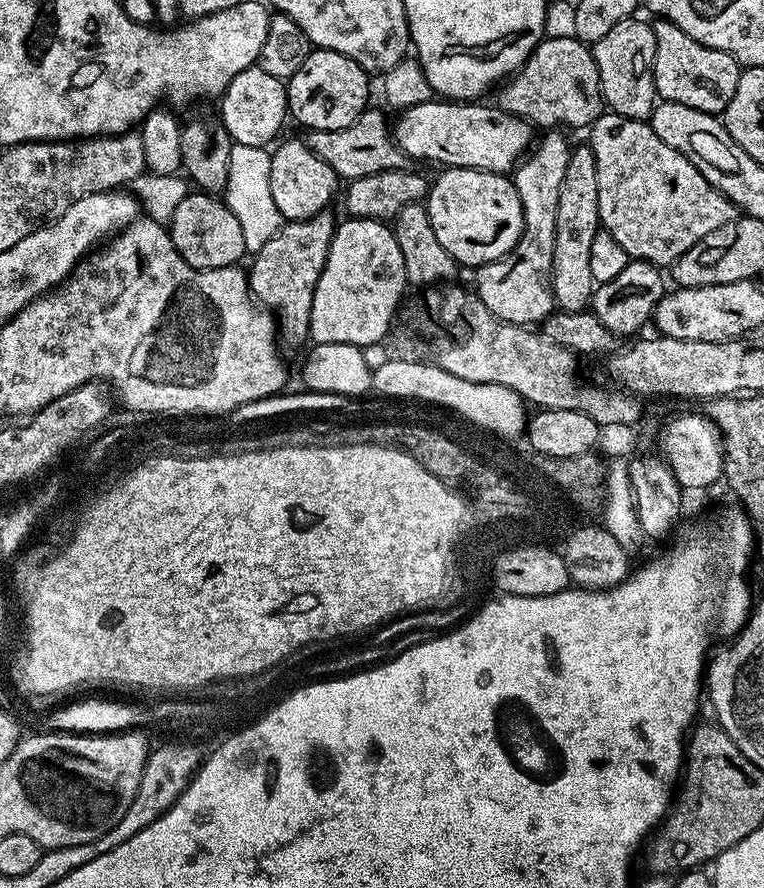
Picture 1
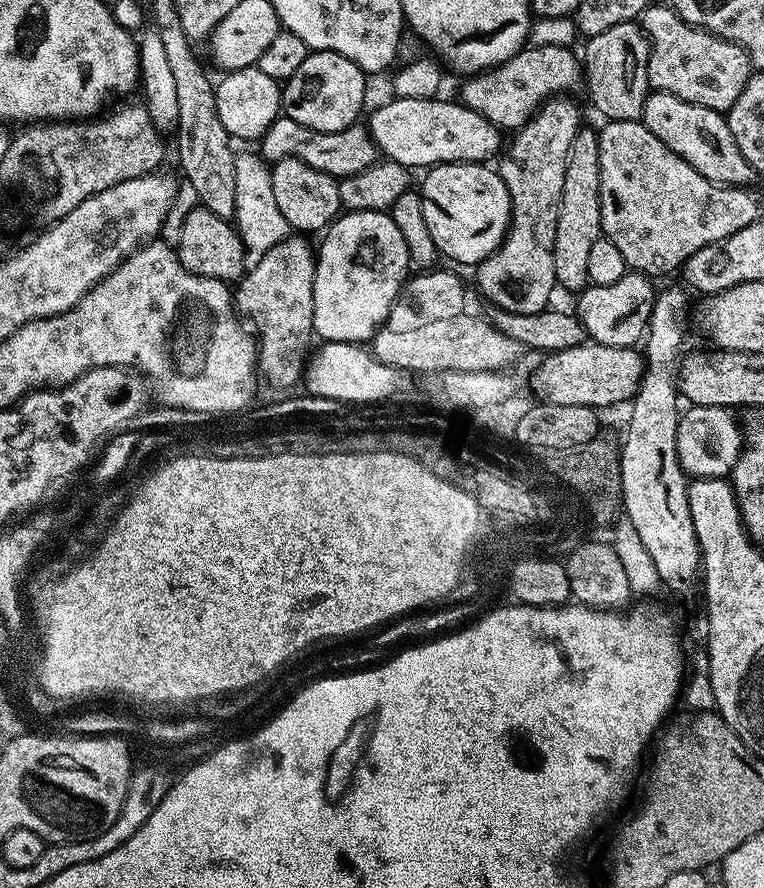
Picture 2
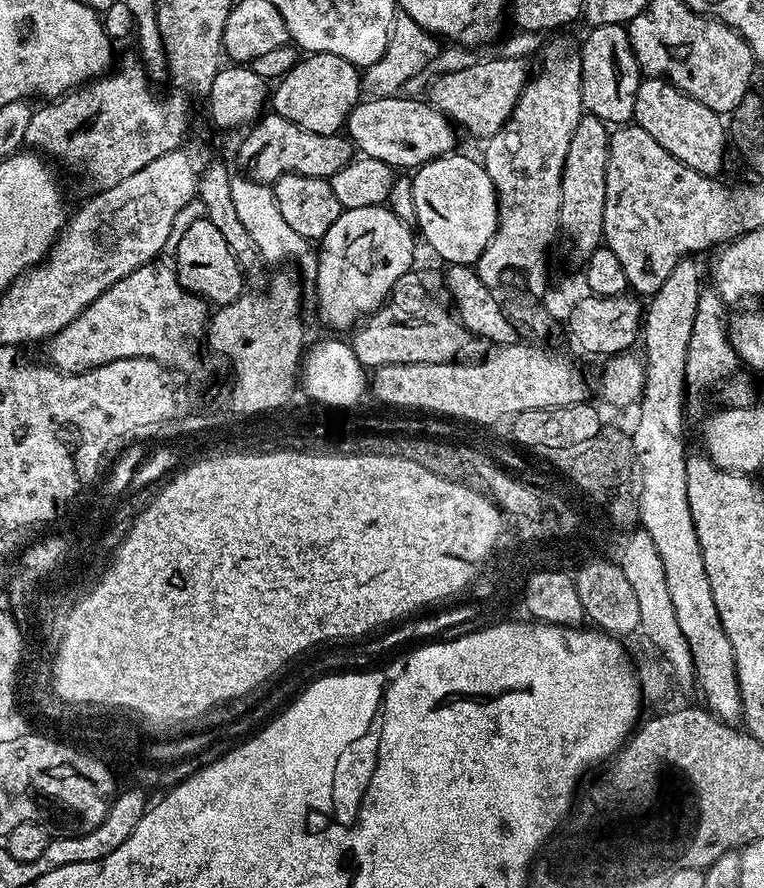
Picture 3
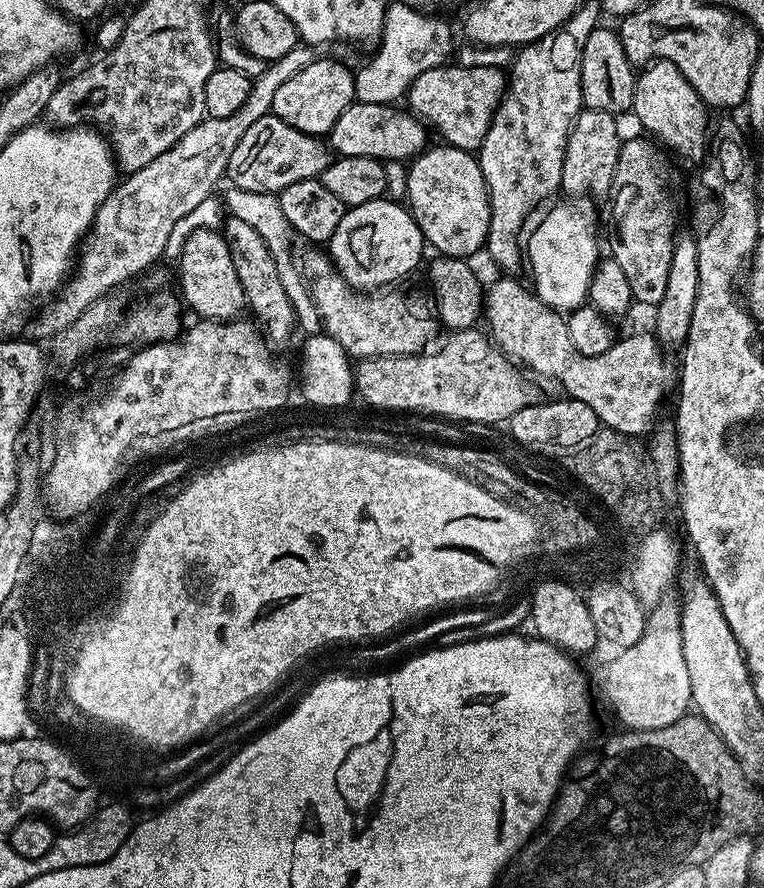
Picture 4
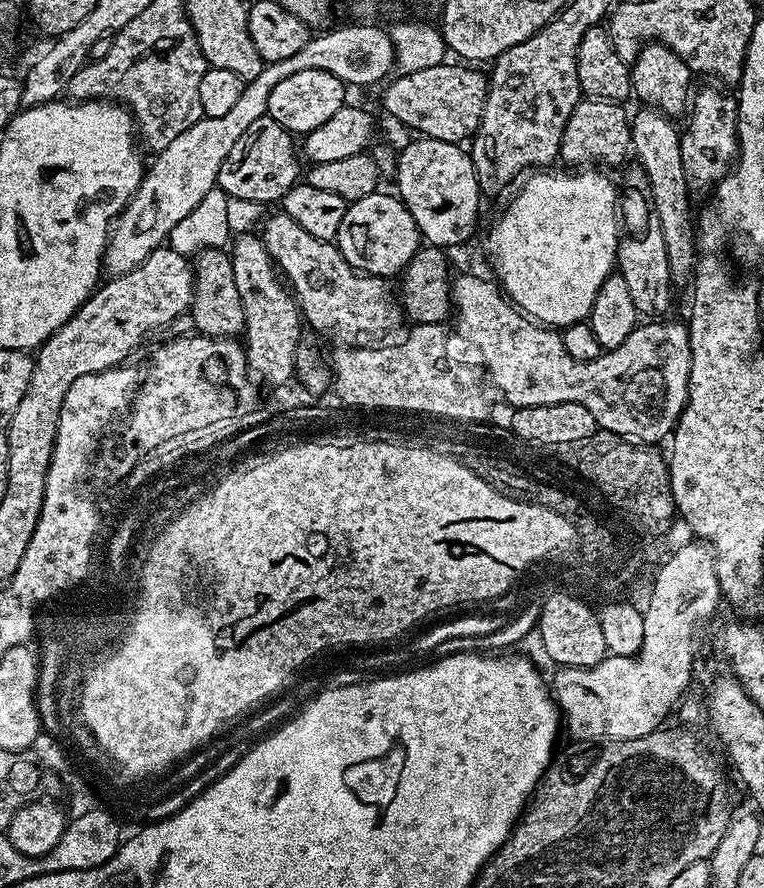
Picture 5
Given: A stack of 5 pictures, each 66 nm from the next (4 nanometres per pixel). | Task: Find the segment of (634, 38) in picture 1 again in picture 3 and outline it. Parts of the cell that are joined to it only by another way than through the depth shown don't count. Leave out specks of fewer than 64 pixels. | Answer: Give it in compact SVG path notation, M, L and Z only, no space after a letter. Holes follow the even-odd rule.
M598 24L591 29L592 33L585 38L584 44L579 45L580 49L580 65L582 66L582 102L584 103L585 113L589 116L597 116L599 120L603 120L605 124L609 126L624 126L629 123L634 117L634 102L638 102L638 86L642 79L642 73L640 71L640 63L636 61L636 54L632 49L632 43L628 37L628 30L625 25L622 24Z

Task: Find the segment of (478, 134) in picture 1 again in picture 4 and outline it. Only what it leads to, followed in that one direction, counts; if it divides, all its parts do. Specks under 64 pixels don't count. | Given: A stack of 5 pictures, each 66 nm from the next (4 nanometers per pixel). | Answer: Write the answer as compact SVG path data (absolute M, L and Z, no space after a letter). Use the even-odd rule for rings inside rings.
M353 102L338 122L326 133L327 143L336 156L372 156L385 162L390 160L411 161L425 151L429 143L429 129L424 121L413 116L411 111L395 112L392 106L370 105Z

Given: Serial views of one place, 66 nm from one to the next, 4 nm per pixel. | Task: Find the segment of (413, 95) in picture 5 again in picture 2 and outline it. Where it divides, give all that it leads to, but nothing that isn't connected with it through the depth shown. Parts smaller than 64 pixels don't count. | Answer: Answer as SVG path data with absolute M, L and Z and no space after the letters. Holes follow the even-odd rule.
M562 45L525 46L511 58L467 77L460 88L459 103L482 114L495 128L515 130L523 126L545 100L572 94L582 84L582 60L571 47Z

